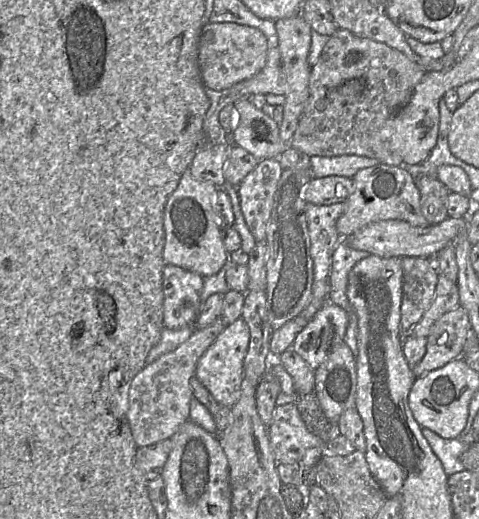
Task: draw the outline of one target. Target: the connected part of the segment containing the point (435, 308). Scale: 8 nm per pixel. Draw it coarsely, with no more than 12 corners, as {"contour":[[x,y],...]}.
{"contour":[[438,272],[434,297],[402,340],[427,337],[434,323],[459,306],[457,282]]}

